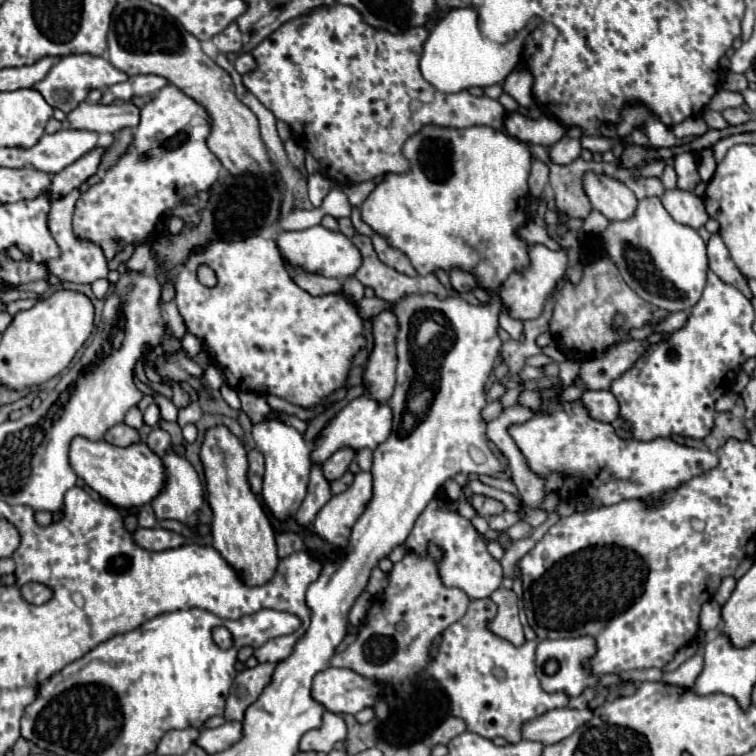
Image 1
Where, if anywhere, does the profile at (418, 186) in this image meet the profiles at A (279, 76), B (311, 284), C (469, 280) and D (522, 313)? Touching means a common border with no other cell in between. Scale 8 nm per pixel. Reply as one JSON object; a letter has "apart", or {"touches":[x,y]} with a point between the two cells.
{"A":{"touches":[420,129]},"B":"apart","C":{"touches":[459,267]},"D":{"touches":[518,270]}}

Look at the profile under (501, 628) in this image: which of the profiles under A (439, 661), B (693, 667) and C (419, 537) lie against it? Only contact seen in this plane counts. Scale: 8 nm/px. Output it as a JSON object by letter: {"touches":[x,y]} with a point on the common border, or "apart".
{"A":{"touches":[494,632]},"B":"apart","C":{"touches":[494,590]}}

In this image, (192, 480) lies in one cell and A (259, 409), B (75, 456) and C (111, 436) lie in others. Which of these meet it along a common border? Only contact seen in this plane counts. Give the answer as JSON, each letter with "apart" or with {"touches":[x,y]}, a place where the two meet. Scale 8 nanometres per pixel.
{"A":"apart","B":{"touches":[164,480]},"C":"apart"}

